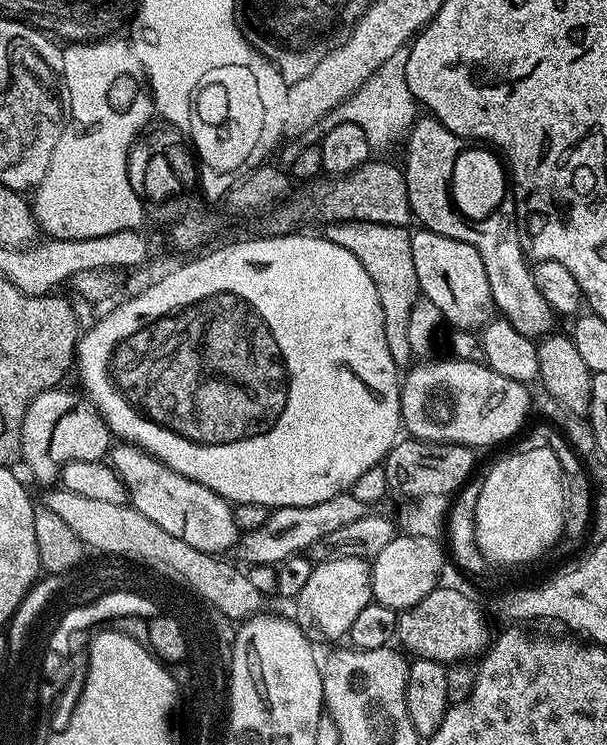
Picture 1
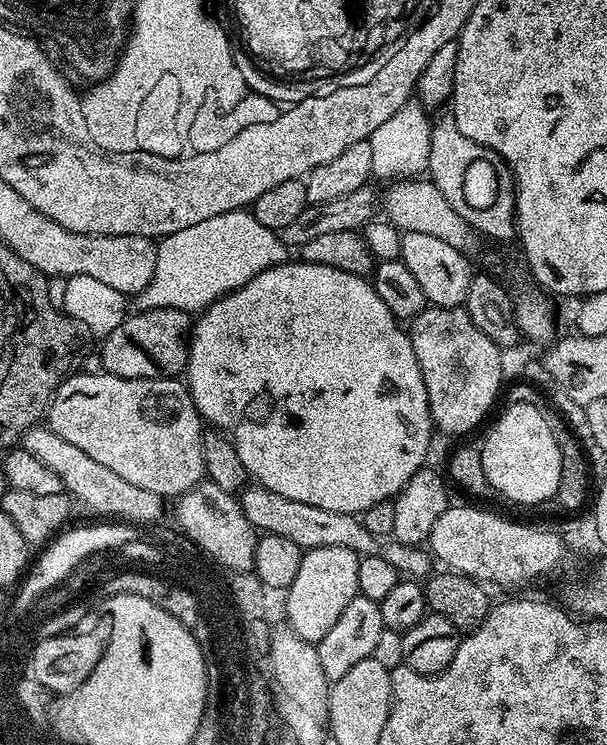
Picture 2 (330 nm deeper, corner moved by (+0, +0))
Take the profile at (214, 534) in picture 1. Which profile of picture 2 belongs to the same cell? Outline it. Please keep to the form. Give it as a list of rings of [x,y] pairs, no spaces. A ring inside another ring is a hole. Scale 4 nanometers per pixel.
[[[87,370],[81,372],[81,376],[72,374],[69,375],[67,380],[63,380],[59,390],[52,396],[52,403],[48,405],[46,427],[54,430],[54,434],[58,434],[58,438],[66,438],[66,442],[71,442],[73,446],[78,446],[78,450],[84,451],[85,454],[90,454],[90,458],[94,458],[94,462],[102,462],[102,466],[106,466],[109,470],[114,470],[114,474],[119,474],[122,478],[126,478],[126,482],[131,482],[133,486],[142,486],[142,490],[154,490],[154,494],[165,498],[181,496],[186,490],[190,490],[195,484],[201,483],[205,479],[203,462],[203,436],[205,429],[202,427],[200,412],[194,406],[194,398],[189,394],[188,385],[183,379],[118,378],[103,370],[97,373]]]

